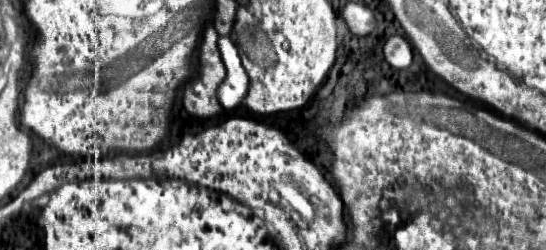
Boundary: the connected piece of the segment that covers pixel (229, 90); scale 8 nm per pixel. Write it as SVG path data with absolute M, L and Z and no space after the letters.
M218 37L218 51L226 67L226 77L218 87L218 101L224 109L236 109L248 91L248 75L230 37Z

